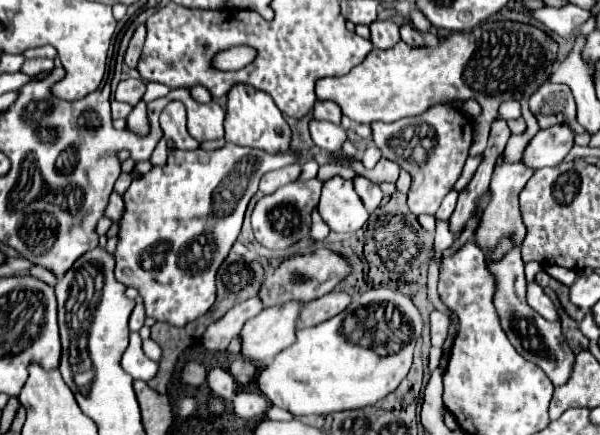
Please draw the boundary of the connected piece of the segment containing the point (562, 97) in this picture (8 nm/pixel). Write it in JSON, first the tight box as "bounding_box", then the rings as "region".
{"bounding_box":[528,84,576,128],"region":[[[544,84],[536,94],[530,96],[528,106],[540,128],[572,122],[576,118],[574,96],[566,84]]]}

